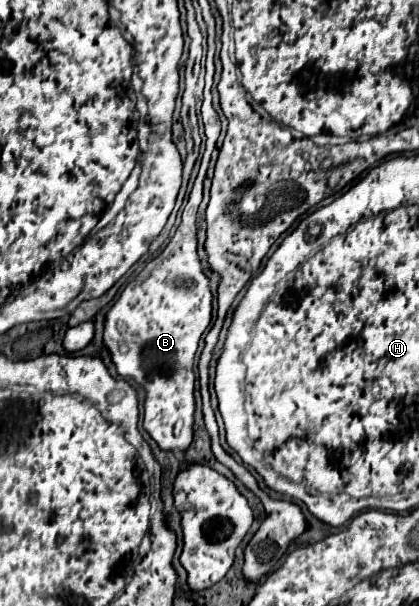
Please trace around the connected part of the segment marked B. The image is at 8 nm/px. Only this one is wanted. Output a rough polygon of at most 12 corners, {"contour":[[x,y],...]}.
{"contour":[[195,215],[123,289],[103,341],[145,387],[143,427],[193,441],[193,357],[211,321]]}

